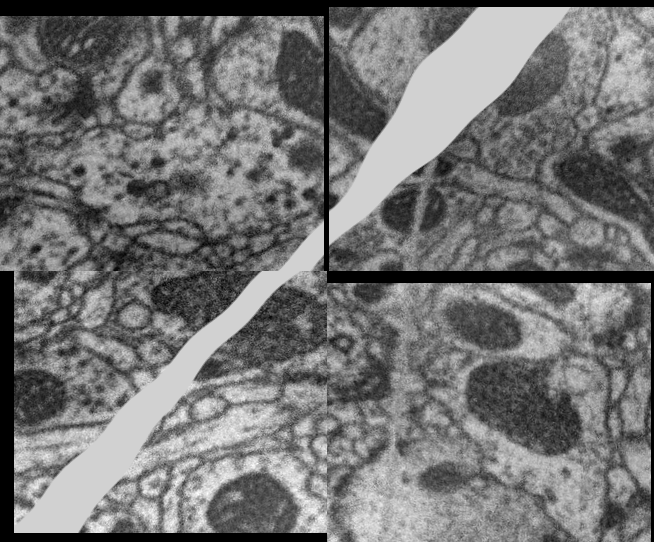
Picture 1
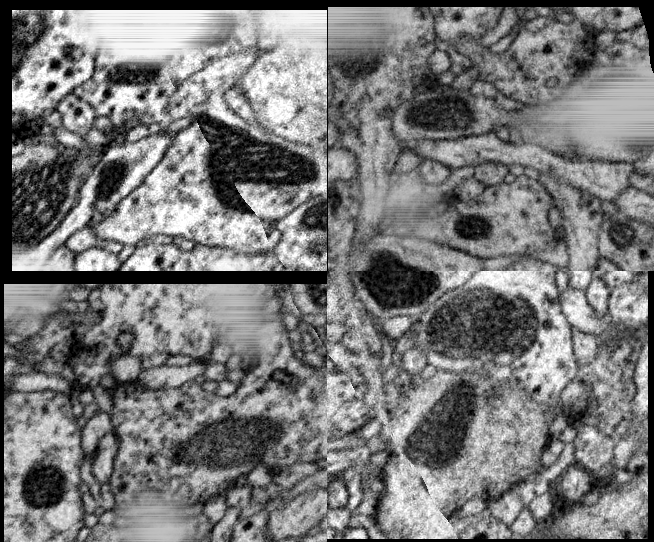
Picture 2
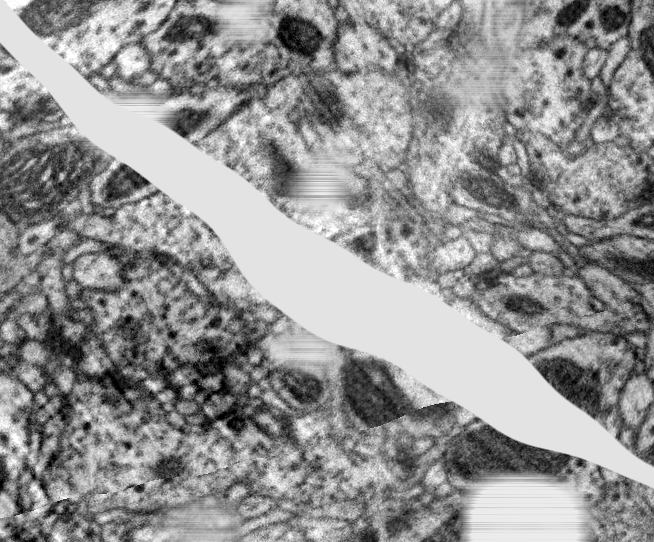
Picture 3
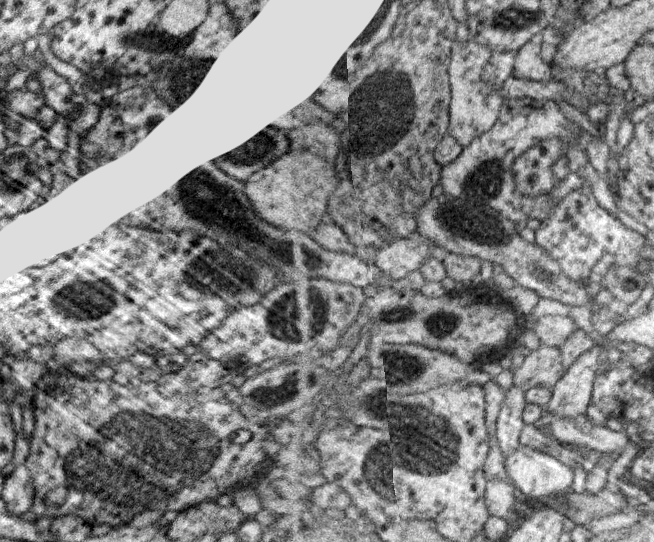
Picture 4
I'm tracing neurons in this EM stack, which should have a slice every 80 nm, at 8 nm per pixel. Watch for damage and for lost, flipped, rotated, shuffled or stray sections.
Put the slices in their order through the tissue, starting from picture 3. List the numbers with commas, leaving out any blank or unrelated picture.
3, 2, 1, 4

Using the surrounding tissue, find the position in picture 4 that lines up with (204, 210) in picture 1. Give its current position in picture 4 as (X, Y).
(101, 328)

